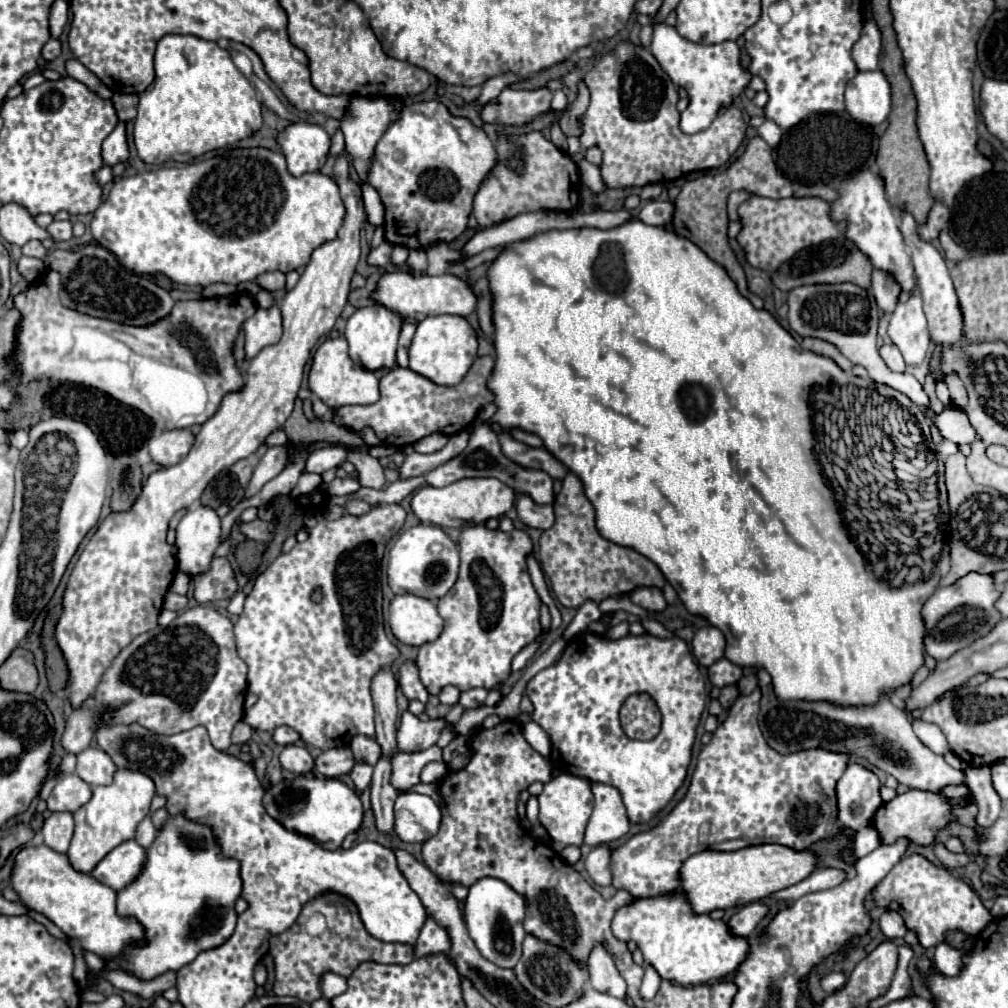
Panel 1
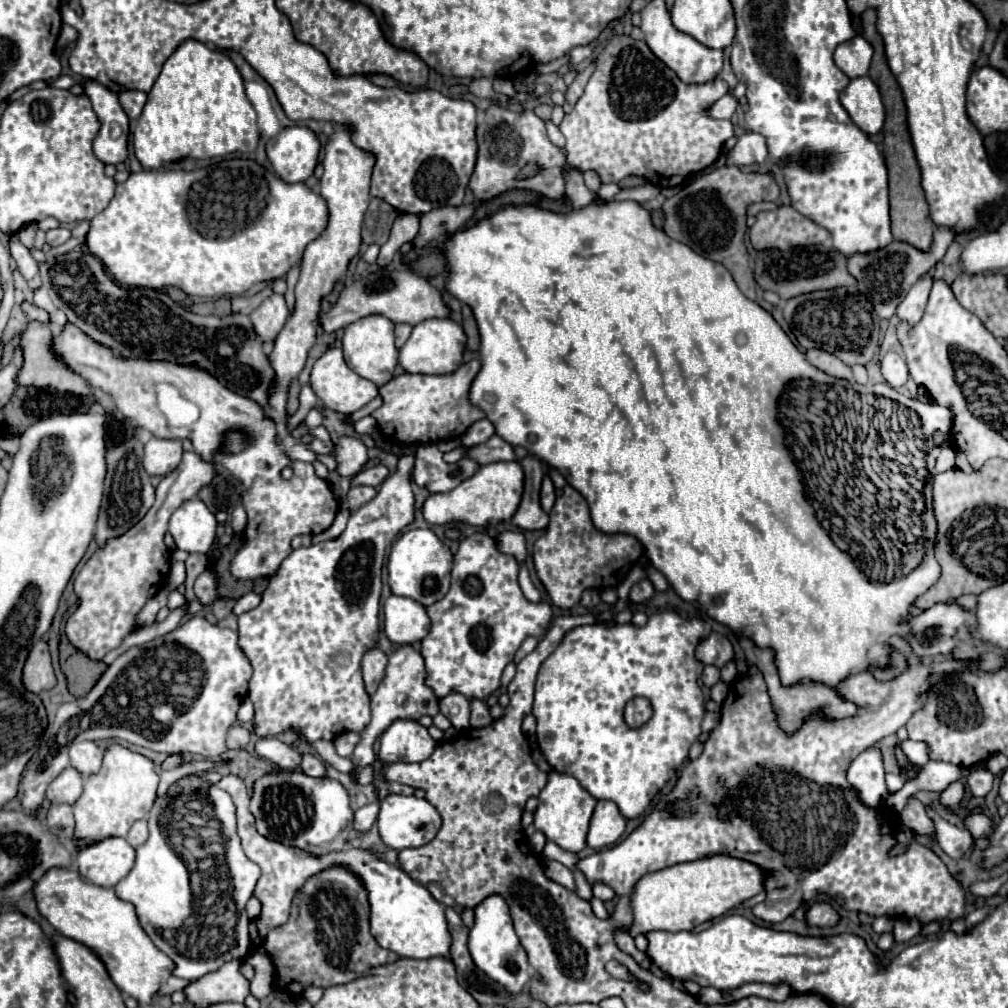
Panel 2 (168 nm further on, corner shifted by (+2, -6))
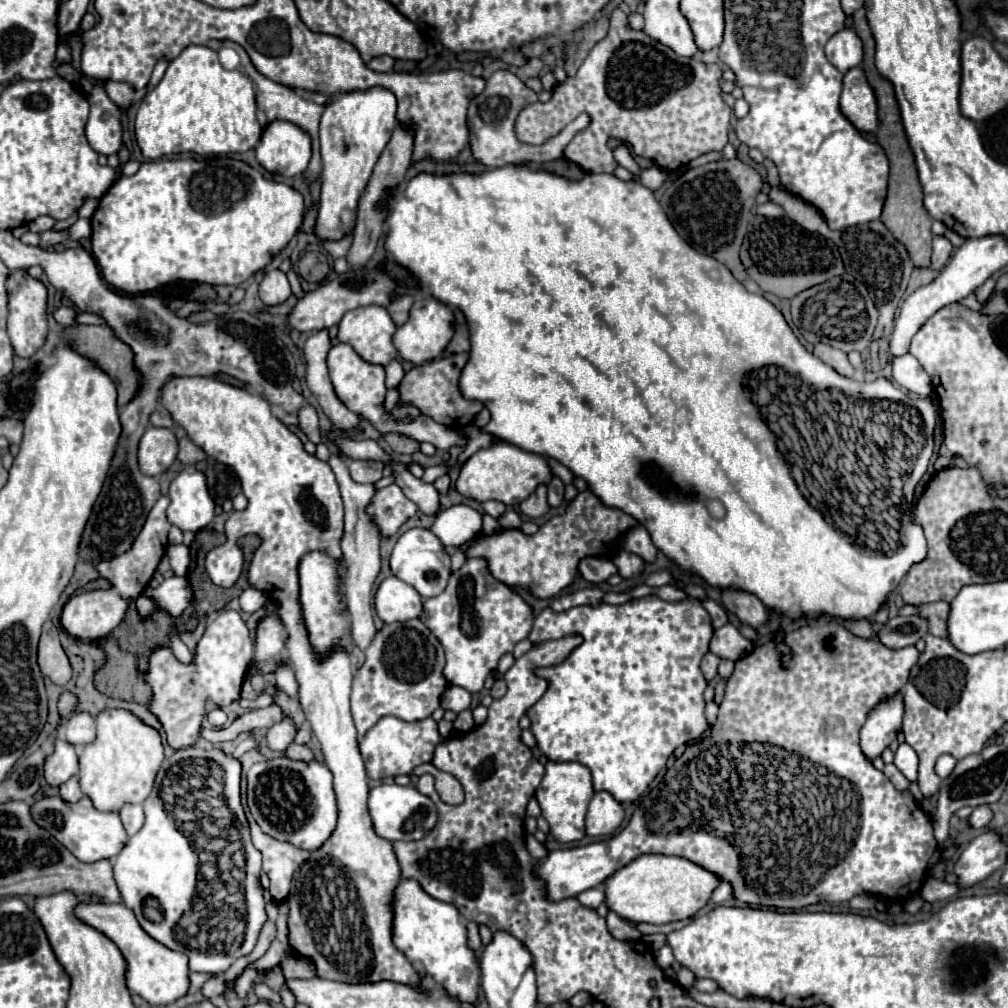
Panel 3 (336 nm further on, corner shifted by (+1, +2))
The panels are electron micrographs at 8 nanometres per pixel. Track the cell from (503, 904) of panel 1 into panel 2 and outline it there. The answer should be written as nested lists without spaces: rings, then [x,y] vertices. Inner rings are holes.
[[[493,893],[485,897],[473,911],[475,911],[475,923],[469,931],[469,953],[475,965],[481,971],[485,971],[485,975],[489,975],[493,981],[505,985],[509,991],[513,993],[521,991],[531,979],[531,969],[527,963],[525,949],[521,947],[517,933],[513,929],[513,919],[507,901],[499,893]]]

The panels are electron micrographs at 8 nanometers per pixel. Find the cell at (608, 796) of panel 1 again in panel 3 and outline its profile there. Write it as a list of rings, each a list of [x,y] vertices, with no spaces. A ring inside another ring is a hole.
[[[598,791],[588,805],[586,835],[610,835],[620,827],[622,819],[622,805],[608,791]]]

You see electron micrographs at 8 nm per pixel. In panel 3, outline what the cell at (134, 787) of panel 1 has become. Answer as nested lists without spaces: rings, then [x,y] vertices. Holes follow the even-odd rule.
[[[104,709],[96,715],[96,739],[80,749],[80,787],[100,811],[118,811],[122,803],[144,803],[164,761],[160,733],[126,709]]]

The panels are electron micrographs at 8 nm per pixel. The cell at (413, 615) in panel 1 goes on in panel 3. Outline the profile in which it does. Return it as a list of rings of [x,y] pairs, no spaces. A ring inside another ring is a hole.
[[[390,575],[378,585],[378,591],[374,595],[374,607],[376,615],[384,623],[416,619],[422,613],[422,597],[412,585]]]

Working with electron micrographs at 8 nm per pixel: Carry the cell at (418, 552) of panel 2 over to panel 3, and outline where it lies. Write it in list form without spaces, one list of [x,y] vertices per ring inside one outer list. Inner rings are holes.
[[[410,529],[398,539],[390,557],[390,567],[398,579],[412,585],[426,599],[444,591],[450,577],[450,555],[444,551],[444,545],[430,529]]]

